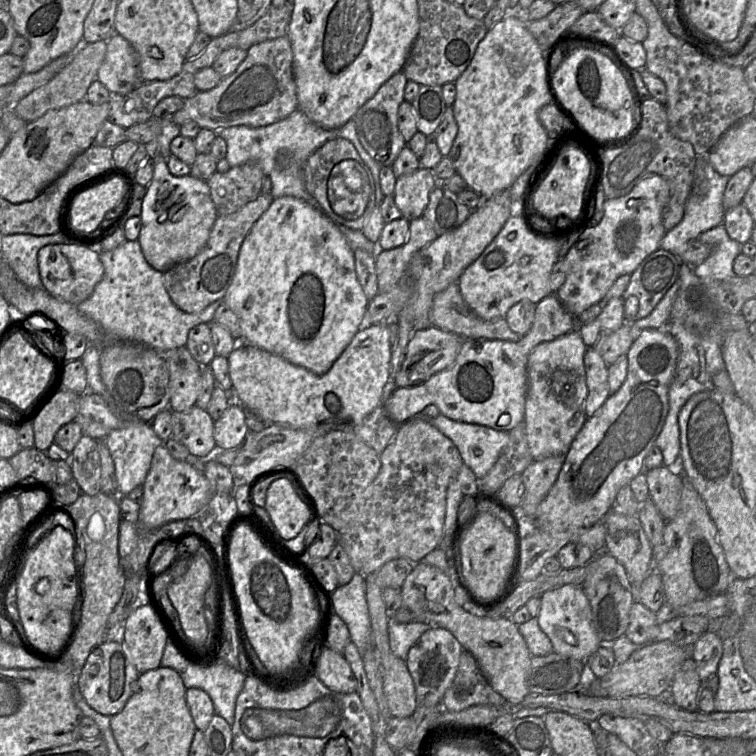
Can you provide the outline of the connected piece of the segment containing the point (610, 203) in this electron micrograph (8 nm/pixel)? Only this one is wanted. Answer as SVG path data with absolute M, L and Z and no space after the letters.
M653 175L642 179L627 195L605 200L600 223L586 229L564 258L566 279L555 294L572 316L601 301L617 278L630 275L647 256L659 249L667 232L662 214L669 199L667 181Z

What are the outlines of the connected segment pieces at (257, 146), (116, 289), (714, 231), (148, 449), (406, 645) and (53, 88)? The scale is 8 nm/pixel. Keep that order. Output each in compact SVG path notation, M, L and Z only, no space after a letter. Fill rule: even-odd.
M297 109L288 117L276 123L257 128L244 125L227 127L216 131L216 136L222 137L226 141L227 153L224 159L229 163L230 167L255 163L262 169L264 175L271 178L271 195L274 199L293 196L314 207L318 207L316 200L305 187L303 164L318 148L327 141L336 138L345 138L355 146L358 154L372 172L376 190L381 190L380 169L382 166L371 158L360 143L355 122L352 119L340 128L325 129L312 122L301 110ZM280 150L286 150L282 167L277 163L277 153Z
M126 240L117 248L99 252L104 266L104 275L89 298L77 305L78 311L95 321L107 334L109 341L135 342L165 353L171 349L186 346L188 333L196 325L214 322L216 309L223 303L217 300L197 313L187 313L179 309L171 300L165 286L164 273L152 268L146 261L138 240Z
M723 223L707 230L697 238L700 242L713 245L713 254L694 268L700 278L726 280L734 276L733 263L741 254L741 243L731 239Z
M122 417L122 419L128 424L112 430L104 439L114 462L119 497L127 496L134 488L143 486L154 451L165 442L155 434L151 422L145 422L137 417Z
M395 618L388 619L389 646L392 653L403 660L406 660L411 646L427 630L440 628L420 622L400 623Z
M97 41L84 46L78 51L74 59L47 84L21 99L14 112L24 121L32 122L50 110L64 108L85 100L89 86L97 80L97 73L105 59L106 50L107 41Z

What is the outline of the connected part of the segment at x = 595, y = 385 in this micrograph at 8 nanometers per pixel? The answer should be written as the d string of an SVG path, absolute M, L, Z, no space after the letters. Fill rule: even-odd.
M593 347L584 354L587 397L584 404L587 418L591 417L611 395L608 382L608 365Z

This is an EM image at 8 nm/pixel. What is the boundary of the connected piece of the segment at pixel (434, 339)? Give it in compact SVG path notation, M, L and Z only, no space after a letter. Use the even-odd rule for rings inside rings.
M429 326L423 330L415 330L408 342L403 364L395 375L395 387L407 388L417 386L451 366L459 354L463 340L459 335L436 326Z

